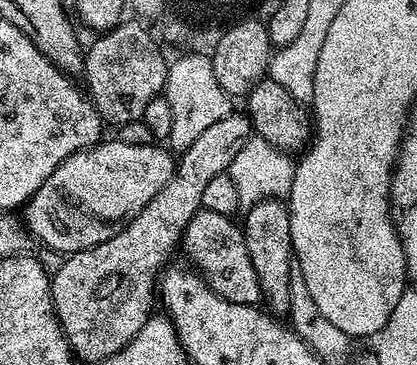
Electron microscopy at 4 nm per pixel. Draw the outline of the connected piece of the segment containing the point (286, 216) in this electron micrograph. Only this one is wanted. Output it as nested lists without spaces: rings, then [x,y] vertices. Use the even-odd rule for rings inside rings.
[[[267,199],[258,205],[247,208],[243,212],[242,230],[246,241],[246,253],[250,253],[250,261],[254,264],[254,273],[258,273],[258,285],[262,292],[263,302],[273,316],[287,316],[290,309],[290,265],[294,261],[292,238],[290,237],[290,213],[287,202],[279,199]]]

